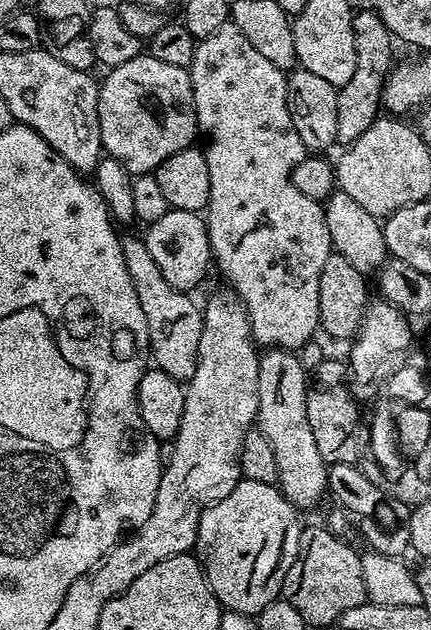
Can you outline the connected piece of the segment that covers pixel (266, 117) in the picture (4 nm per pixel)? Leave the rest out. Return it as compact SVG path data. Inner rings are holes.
M230 20L221 28L217 28L217 32L213 32L213 36L198 39L189 73L193 88L193 100L195 101L195 121L198 133L201 135L201 142L202 138L204 142L204 144L202 143L202 152L209 164L209 200L205 211L205 221L207 235L211 241L211 257L214 265L217 270L219 266L224 280L232 286L228 287L247 309L251 337L255 339L256 347L298 352L305 343L316 337L317 331L320 329L319 277L325 260L329 260L329 256L333 253L333 247L331 233L327 227L327 212L324 203L297 192L297 184L291 182L291 174L297 168L297 164L301 164L301 160L308 157L309 151L301 140L301 136L297 136L297 128L293 128L293 120L289 116L287 74L277 69L270 60L265 60L265 56L261 56L261 52L257 52L257 48L253 48L253 44L249 44L249 40L245 40L244 34Z

